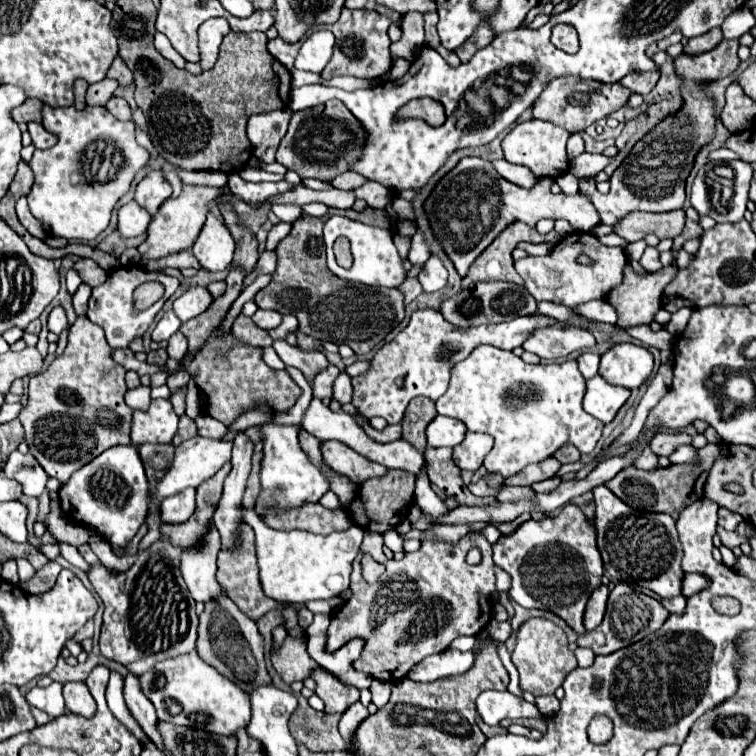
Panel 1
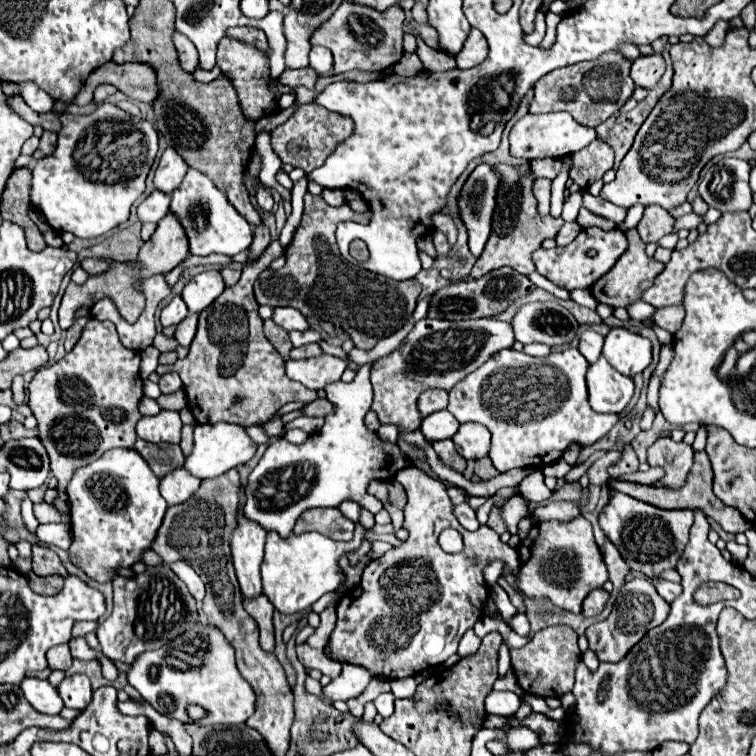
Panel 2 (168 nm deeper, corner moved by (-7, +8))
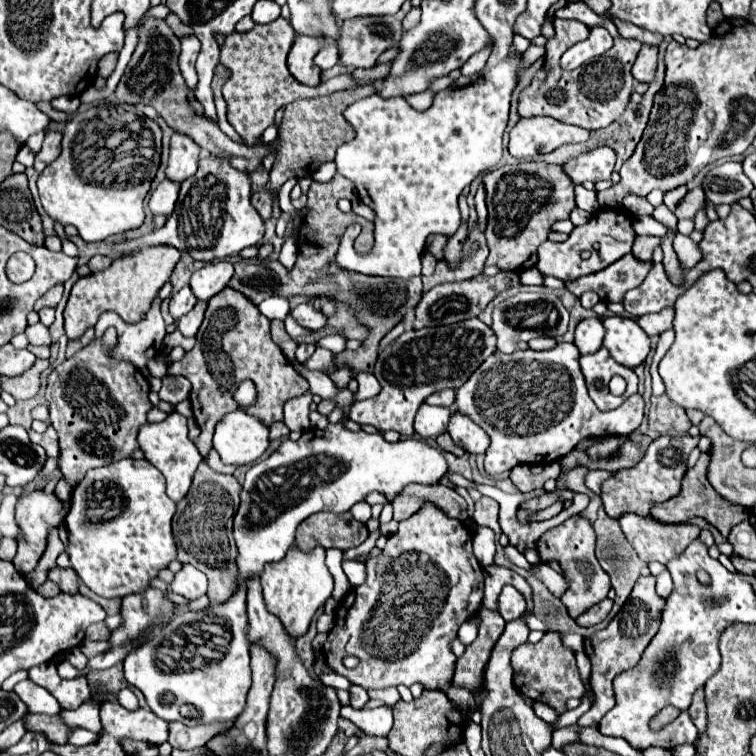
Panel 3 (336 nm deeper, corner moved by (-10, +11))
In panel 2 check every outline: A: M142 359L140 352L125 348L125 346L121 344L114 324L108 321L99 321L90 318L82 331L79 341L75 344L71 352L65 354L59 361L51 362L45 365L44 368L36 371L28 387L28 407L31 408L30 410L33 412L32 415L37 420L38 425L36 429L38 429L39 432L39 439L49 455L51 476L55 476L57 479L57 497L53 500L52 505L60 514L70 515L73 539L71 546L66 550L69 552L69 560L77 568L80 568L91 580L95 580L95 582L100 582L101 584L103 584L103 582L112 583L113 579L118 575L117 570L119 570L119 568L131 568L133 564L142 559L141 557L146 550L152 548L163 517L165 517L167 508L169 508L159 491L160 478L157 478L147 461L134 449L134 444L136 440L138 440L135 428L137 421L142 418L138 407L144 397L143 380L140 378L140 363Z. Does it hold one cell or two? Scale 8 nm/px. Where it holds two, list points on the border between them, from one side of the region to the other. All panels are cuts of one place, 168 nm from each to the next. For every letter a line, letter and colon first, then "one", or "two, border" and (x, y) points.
A: two, border (133, 448), (113, 447), (91, 463), (80, 467), (71, 476), (65, 491), (70, 514)

